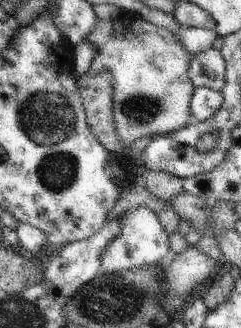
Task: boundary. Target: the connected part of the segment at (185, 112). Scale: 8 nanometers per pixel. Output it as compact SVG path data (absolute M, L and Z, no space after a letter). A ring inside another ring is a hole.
M121 17L98 20L84 42L93 44L96 50L87 73L110 72L112 76L116 136L128 148L140 138L171 134L194 121L191 98L195 88L188 76L191 54L178 42L175 33L165 27L146 24L144 18L122 20ZM132 22L139 26L139 31L132 28Z

